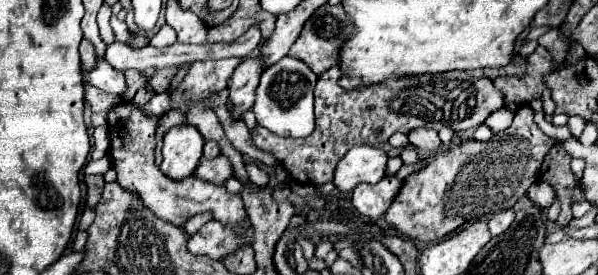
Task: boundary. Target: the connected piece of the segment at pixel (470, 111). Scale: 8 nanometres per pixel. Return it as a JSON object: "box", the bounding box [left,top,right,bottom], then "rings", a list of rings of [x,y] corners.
{"box":[252,65,502,185],"rings":[[[336,65],[328,71],[324,71],[318,77],[318,85],[314,89],[316,97],[316,127],[308,137],[302,139],[284,139],[268,129],[256,125],[252,129],[252,141],[260,151],[270,153],[280,165],[284,165],[290,173],[290,177],[302,185],[324,185],[330,183],[336,171],[336,165],[348,149],[356,145],[380,145],[386,143],[394,133],[408,133],[416,127],[428,127],[434,131],[440,131],[442,127],[450,127],[454,131],[478,127],[486,121],[486,117],[502,107],[502,97],[494,89],[492,81],[488,77],[472,81],[472,75],[468,71],[448,71],[448,73],[428,73],[428,75],[404,75],[404,77],[392,77],[380,85],[360,85],[356,89],[346,91],[340,85],[342,69]]]}

